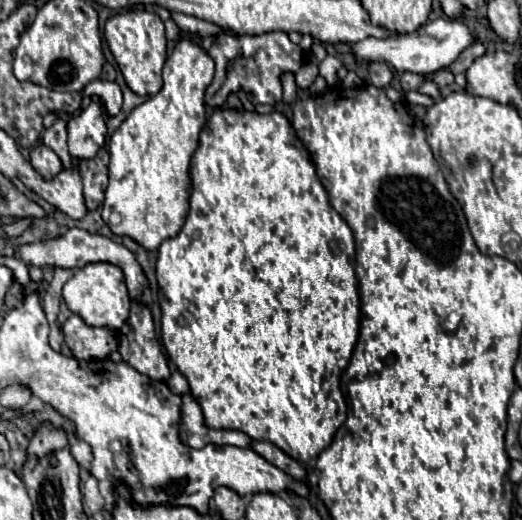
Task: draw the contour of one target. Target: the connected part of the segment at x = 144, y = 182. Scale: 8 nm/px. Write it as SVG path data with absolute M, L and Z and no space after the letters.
M190 38L178 40L164 64L162 88L136 106L110 138L110 184L102 204L102 220L112 234L130 236L154 252L184 226L190 198L190 160L198 148L198 132L206 120L204 90L212 82L212 58Z

